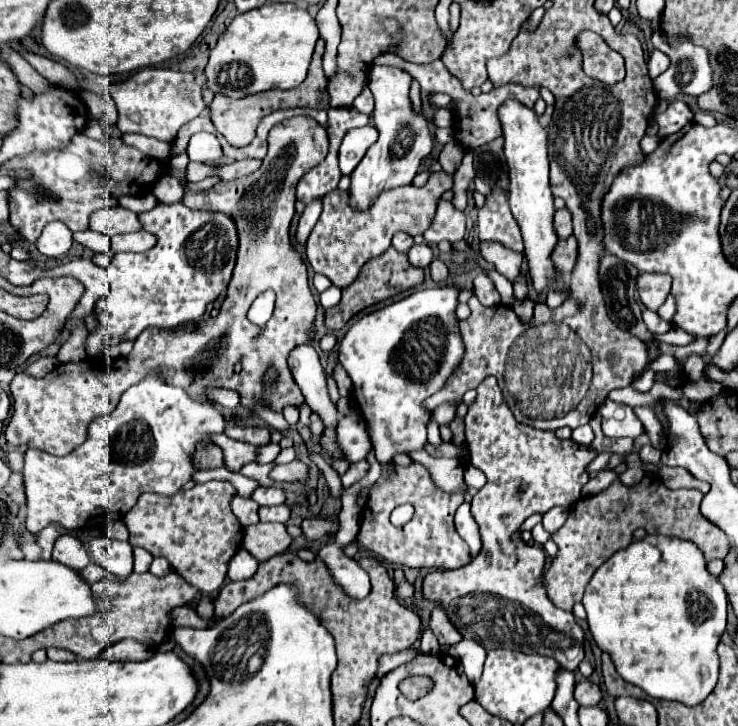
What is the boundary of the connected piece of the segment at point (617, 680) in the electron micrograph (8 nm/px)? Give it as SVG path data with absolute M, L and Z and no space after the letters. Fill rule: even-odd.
M602 654L602 676L604 676L604 684L606 684L606 692L614 698L620 698L620 696L636 696L636 698L648 698L640 688L624 682L614 666L612 666L612 660L608 654Z

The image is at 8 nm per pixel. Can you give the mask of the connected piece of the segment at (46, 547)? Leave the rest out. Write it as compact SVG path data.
M48 524L46 528L42 528L42 530L36 534L36 542L42 546L46 560L48 560L50 554L52 554L52 546L54 546L56 538L64 536L64 530L66 530L66 528L60 526L60 524Z

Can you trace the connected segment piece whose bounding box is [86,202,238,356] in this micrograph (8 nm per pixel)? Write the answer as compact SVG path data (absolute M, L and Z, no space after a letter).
M178 202L170 206L158 204L154 210L142 212L140 222L144 230L148 230L158 238L158 244L156 248L142 254L134 254L134 252L114 254L114 262L108 268L110 292L96 304L100 328L98 332L89 333L86 340L88 356L95 356L101 353L105 346L116 346L124 340L134 342L140 336L140 332L148 326L168 330L168 328L176 328L182 322L198 320L206 312L206 304L216 300L220 292L226 290L232 278L236 252L238 252L238 230L230 214L212 212L212 210L194 210Z

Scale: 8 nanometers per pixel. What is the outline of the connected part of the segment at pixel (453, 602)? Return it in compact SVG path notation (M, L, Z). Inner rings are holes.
M486 376L476 392L476 402L468 408L464 418L464 432L470 448L470 462L488 478L484 488L480 488L472 498L472 516L480 528L482 550L462 568L436 570L424 576L422 598L438 604L462 638L476 640L486 650L508 648L518 652L538 652L542 656L556 656L556 660L568 668L570 656L584 656L584 632L570 612L556 608L544 594L544 588L538 580L546 562L546 554L544 550L522 542L520 526L534 512L544 514L554 506L572 506L572 502L580 500L580 490L588 482L584 468L596 454L572 440L558 440L554 432L534 430L518 424L504 402L494 376Z

